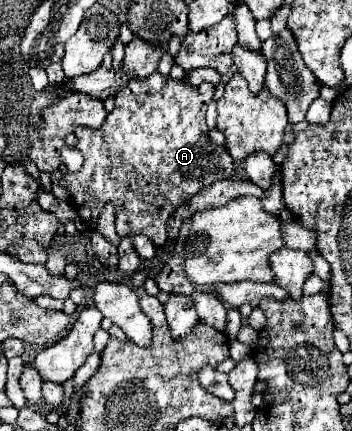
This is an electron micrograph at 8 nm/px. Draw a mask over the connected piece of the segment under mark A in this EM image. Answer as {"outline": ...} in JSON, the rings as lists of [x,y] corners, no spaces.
{"outline":[[[160,72],[150,74],[146,80],[132,80],[122,92],[116,94],[116,106],[108,114],[106,122],[100,128],[76,128],[78,150],[84,156],[84,166],[76,174],[62,176],[60,184],[70,192],[78,216],[94,230],[96,218],[106,202],[112,202],[116,208],[116,232],[118,236],[126,234],[146,234],[158,248],[168,240],[168,220],[174,212],[188,204],[204,186],[214,184],[232,176],[232,156],[226,148],[216,146],[208,136],[206,126],[206,108],[214,96],[212,84],[190,86],[188,82],[162,76]]]}

